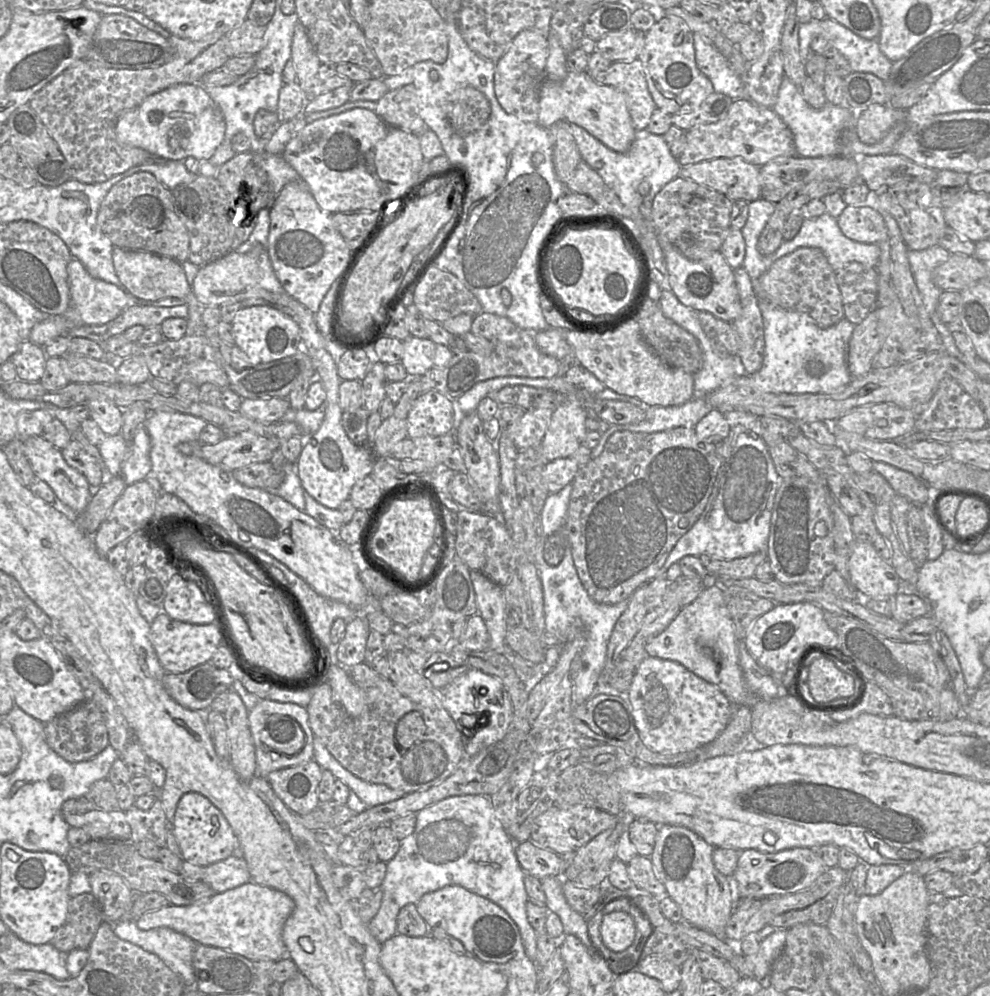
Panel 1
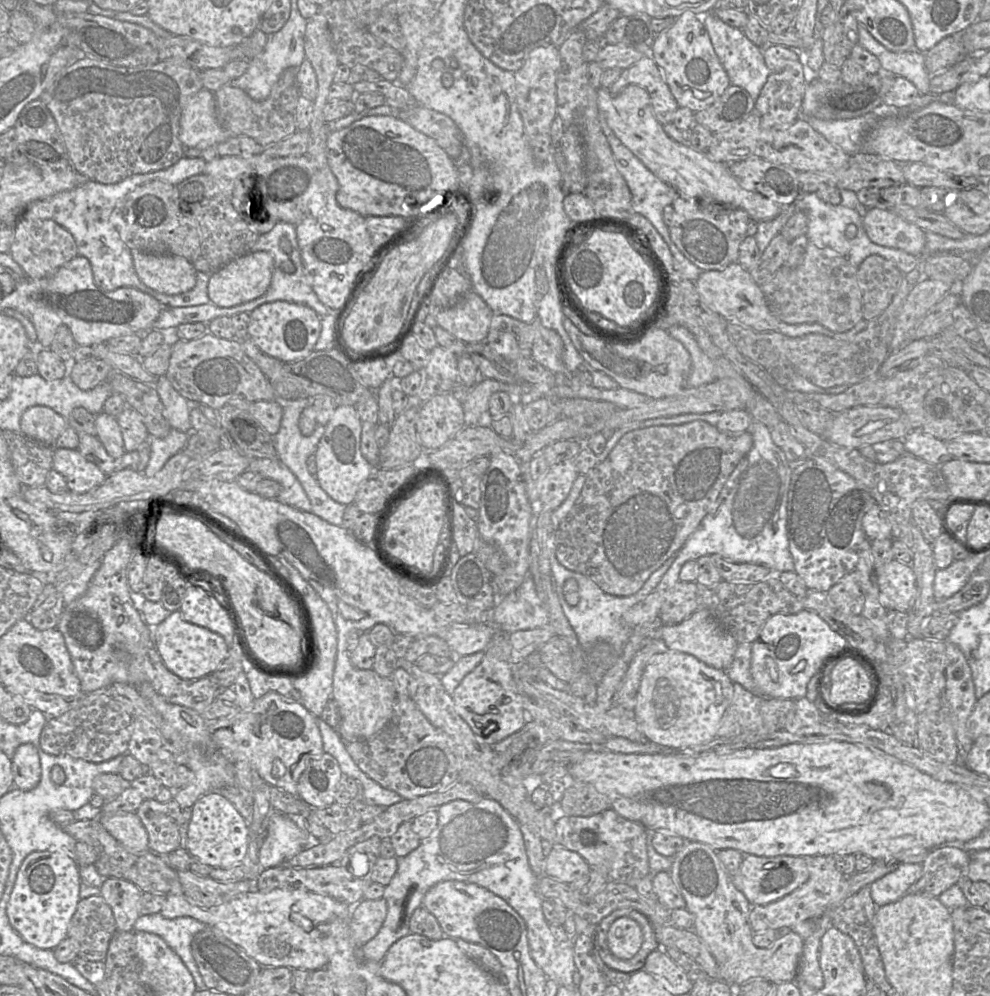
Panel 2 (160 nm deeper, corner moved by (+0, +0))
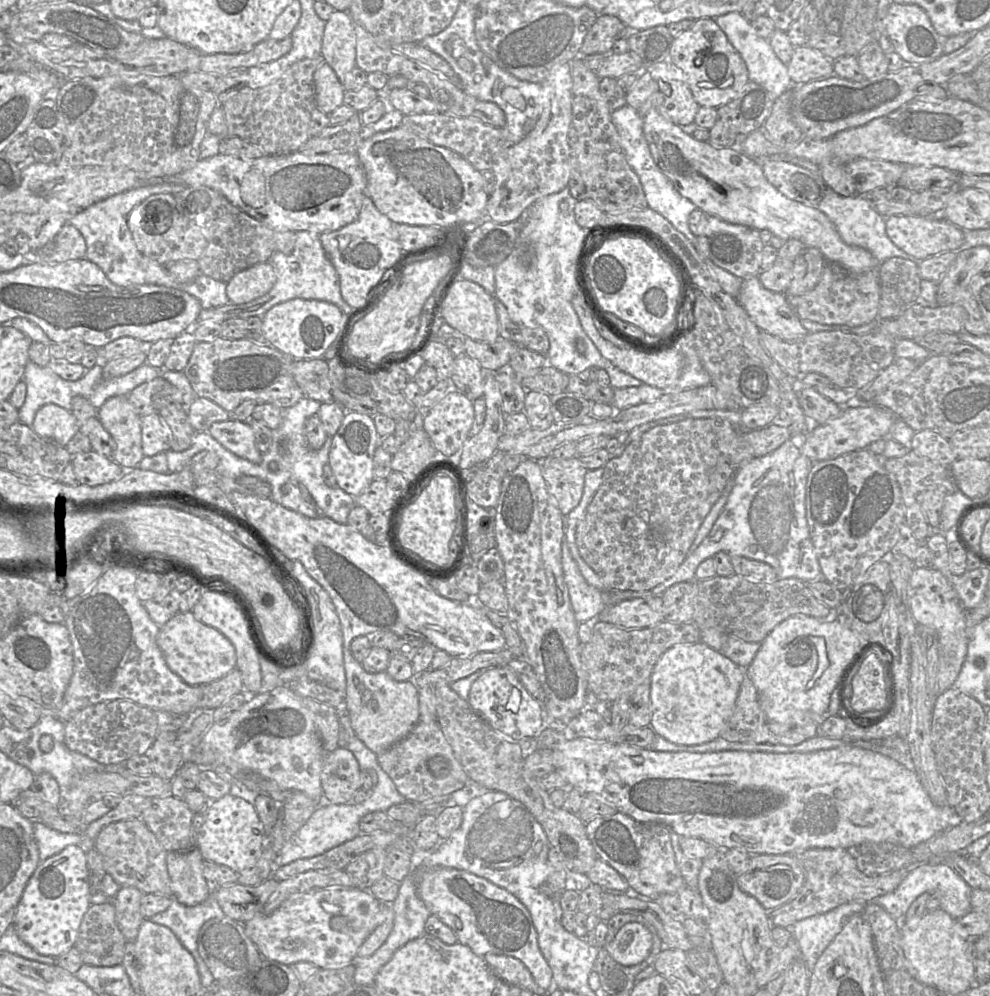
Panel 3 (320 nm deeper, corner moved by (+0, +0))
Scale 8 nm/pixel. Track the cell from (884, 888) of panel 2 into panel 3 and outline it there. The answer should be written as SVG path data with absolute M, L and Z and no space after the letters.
M923 864L911 867L900 885L892 892L877 897L873 902L884 908L893 918L901 921L912 902L923 893L942 893L940 908L952 918L959 919L971 909L972 888L946 864Z

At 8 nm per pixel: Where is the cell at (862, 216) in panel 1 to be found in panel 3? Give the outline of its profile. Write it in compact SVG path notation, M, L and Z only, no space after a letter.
M897 215L887 217L886 233L898 248L918 260L947 251L959 251L964 242L964 231L942 216Z

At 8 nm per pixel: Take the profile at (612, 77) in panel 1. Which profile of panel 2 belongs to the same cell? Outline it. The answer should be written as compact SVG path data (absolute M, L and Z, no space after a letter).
M650 55L623 69L619 78L604 89L611 94L618 94L628 85L638 85L649 93L654 115L662 125L672 122L679 105L670 91L663 70Z

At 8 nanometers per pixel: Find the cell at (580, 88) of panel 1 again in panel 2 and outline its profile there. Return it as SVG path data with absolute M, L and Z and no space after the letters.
M628 85L618 94L611 94L603 87L598 90L598 106L603 119L617 138L637 156L643 164L658 178L671 185L680 196L720 203L729 207L739 208L748 213L756 221L766 221L777 217L784 207L764 195L744 189L732 175L729 164L710 159L705 153L696 151L688 145L674 141L664 131L655 117L649 93L638 85Z

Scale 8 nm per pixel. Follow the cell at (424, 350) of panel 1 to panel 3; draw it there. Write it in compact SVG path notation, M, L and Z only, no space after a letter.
M455 356L453 374L450 377L459 392L470 400L483 397L485 370L477 360L467 356Z

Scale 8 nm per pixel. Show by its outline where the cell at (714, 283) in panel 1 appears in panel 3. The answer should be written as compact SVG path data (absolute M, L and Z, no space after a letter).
M758 277L743 279L741 289L736 298L761 331L765 331L784 341L796 341L809 333L803 327L801 319L789 304L786 294L766 289L760 283Z

